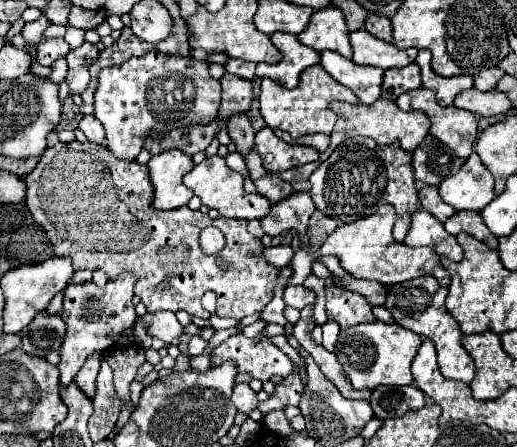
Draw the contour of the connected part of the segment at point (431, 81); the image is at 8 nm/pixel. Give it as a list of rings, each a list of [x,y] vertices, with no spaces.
[[[419,50],[415,62],[421,68],[423,86],[437,92],[437,102],[441,106],[451,106],[459,92],[463,92],[467,88],[473,88],[473,78],[471,76],[455,76],[455,78],[437,76],[431,68],[431,62],[429,62],[429,50]]]

